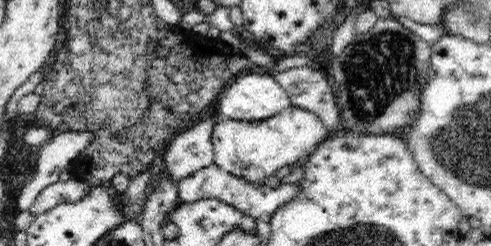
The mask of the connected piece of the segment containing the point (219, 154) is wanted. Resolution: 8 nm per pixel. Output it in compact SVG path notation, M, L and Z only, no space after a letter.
M292 106L262 122L221 119L212 133L215 153L213 164L256 188L262 188L266 178L272 178L280 168L306 162L324 140L326 131L320 119L306 110Z

